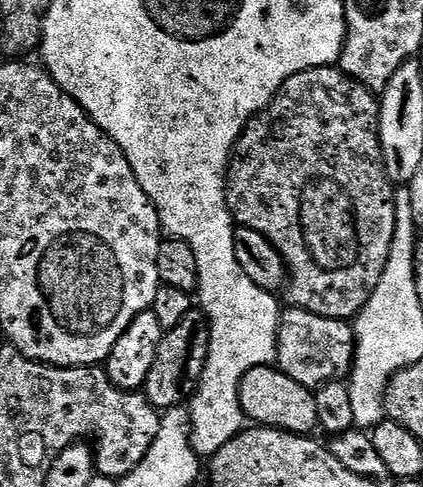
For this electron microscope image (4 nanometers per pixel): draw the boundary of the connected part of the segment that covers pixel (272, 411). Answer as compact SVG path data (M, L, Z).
M259 365L240 380L240 406L245 418L260 427L284 429L288 433L308 435L318 426L316 395L302 383L294 383L279 367Z

